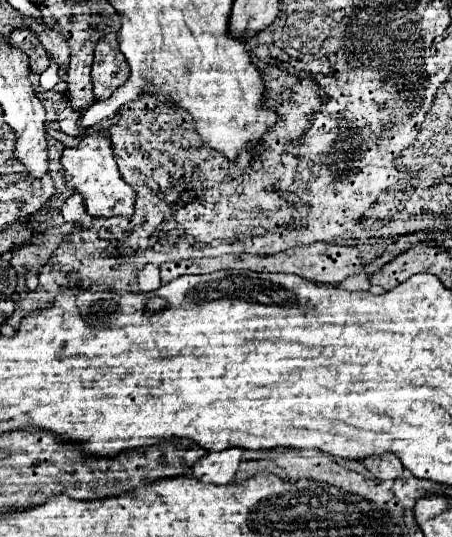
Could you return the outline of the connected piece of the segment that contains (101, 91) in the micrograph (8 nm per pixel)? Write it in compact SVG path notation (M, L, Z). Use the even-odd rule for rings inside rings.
M116 33L104 35L94 51L94 67L92 67L92 85L98 101L106 101L120 85L124 85L130 77L130 67L126 57L118 49Z

